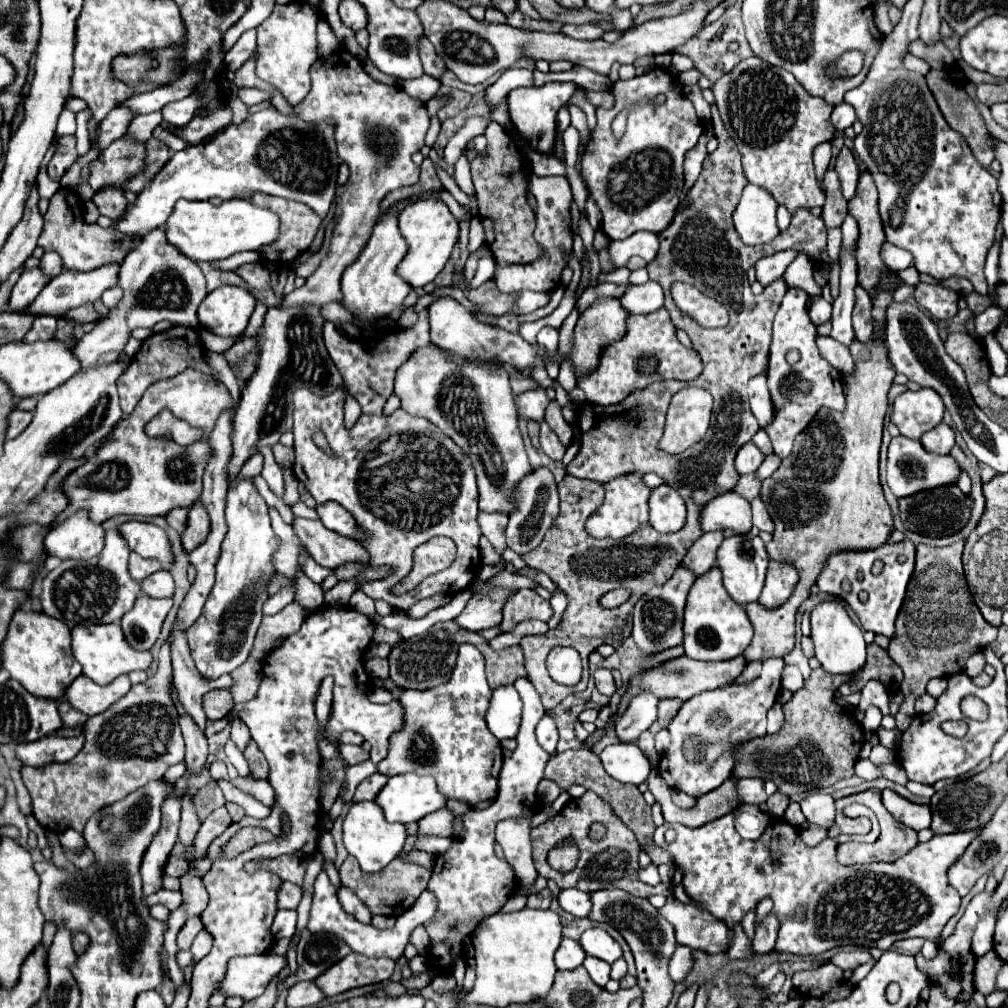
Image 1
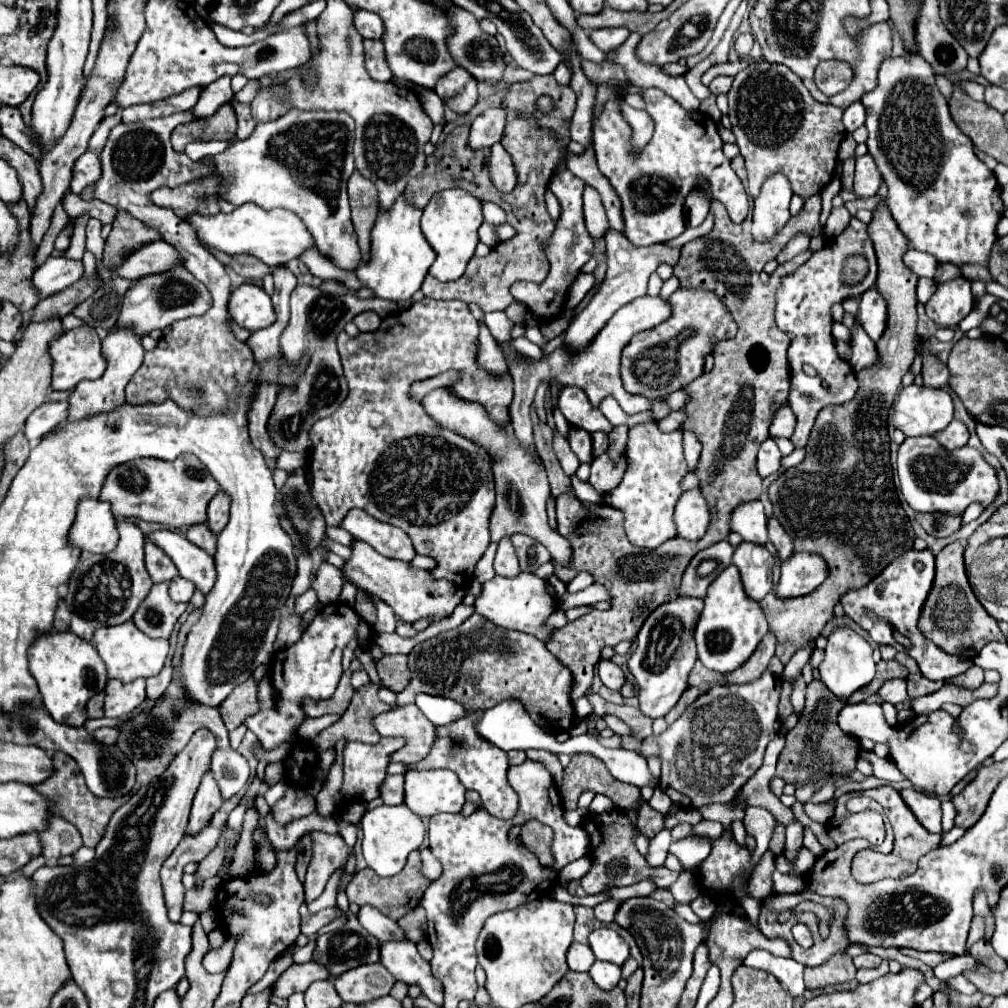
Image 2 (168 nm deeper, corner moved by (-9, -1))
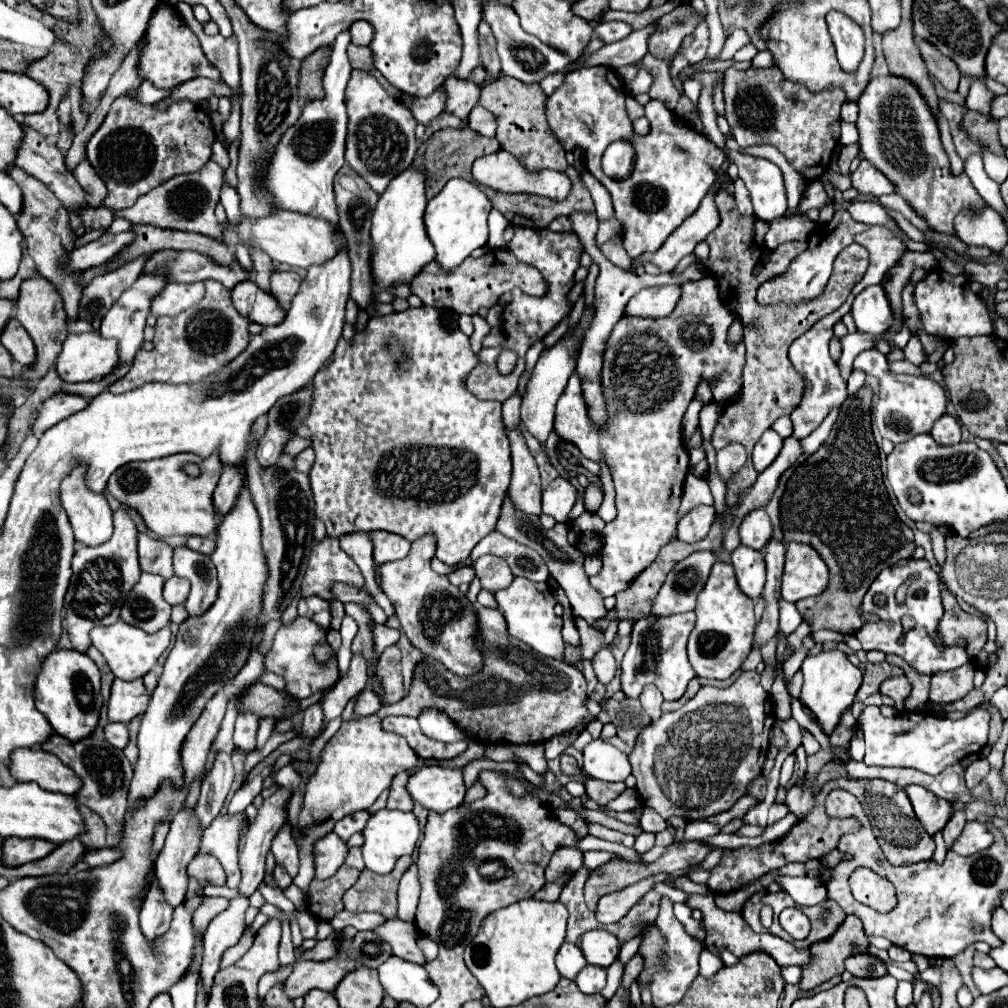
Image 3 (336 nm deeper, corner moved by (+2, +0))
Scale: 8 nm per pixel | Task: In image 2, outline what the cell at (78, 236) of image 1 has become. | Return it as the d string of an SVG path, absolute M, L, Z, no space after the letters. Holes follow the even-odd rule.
M155 241L133 251L125 259L125 263L115 269L115 273L125 279L137 281L139 277L165 273L177 265L183 265L181 255L177 255L177 249L173 249L173 245L169 245L167 241Z

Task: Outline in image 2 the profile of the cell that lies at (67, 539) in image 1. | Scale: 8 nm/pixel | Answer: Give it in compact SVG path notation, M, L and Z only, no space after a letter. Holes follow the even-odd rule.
M83 497L77 505L77 519L71 527L69 541L87 553L111 553L119 541L111 505Z

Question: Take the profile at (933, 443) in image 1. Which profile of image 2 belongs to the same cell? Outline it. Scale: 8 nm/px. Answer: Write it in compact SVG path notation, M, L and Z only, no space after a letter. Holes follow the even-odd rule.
M953 421L951 425L947 425L943 431L939 431L937 435L937 441L945 447L945 449L959 449L963 445L967 445L967 439L969 439L969 431L967 427L961 423L961 421Z

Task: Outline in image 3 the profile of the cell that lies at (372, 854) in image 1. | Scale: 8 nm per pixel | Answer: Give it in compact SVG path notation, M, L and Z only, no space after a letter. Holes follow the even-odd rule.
M378 810L374 812L364 830L362 830L362 836L364 836L364 844L362 844L362 856L364 856L364 862L366 862L366 868L376 872L376 874L388 874L396 860L404 854L412 854L416 842L418 842L418 836L420 836L420 826L418 826L418 820L412 812L402 812L402 810Z

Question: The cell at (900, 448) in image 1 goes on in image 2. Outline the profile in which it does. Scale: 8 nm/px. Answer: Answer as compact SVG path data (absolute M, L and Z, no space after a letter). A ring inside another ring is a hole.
M907 437L898 448L897 473L900 491L919 513L939 511L945 515L961 515L971 503L981 503L985 509L999 495L997 473L977 449L965 445L947 451L935 441L935 437Z

